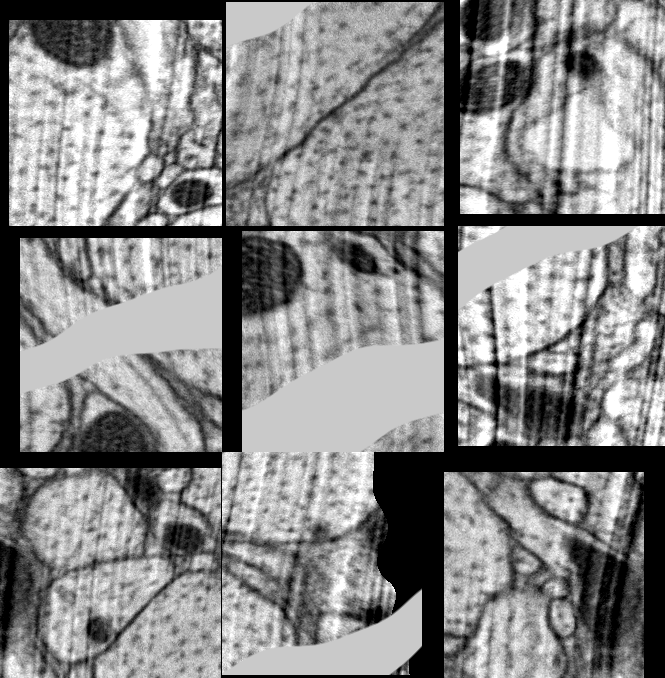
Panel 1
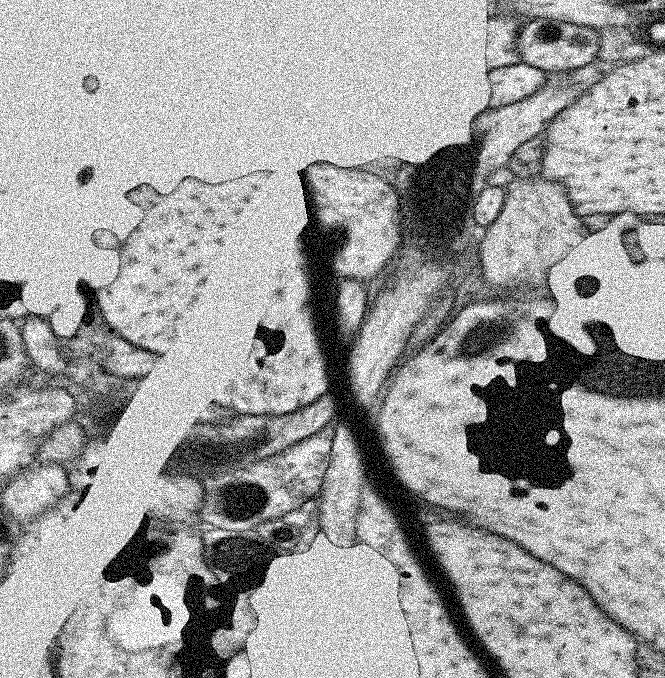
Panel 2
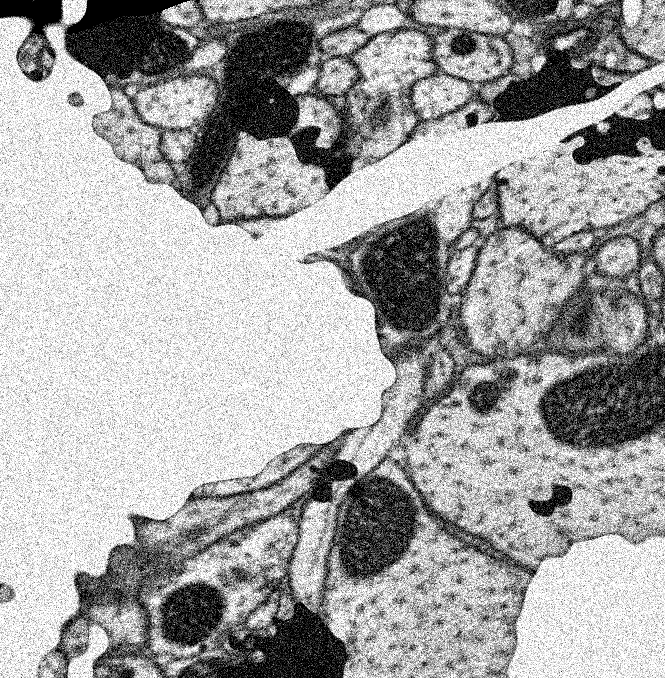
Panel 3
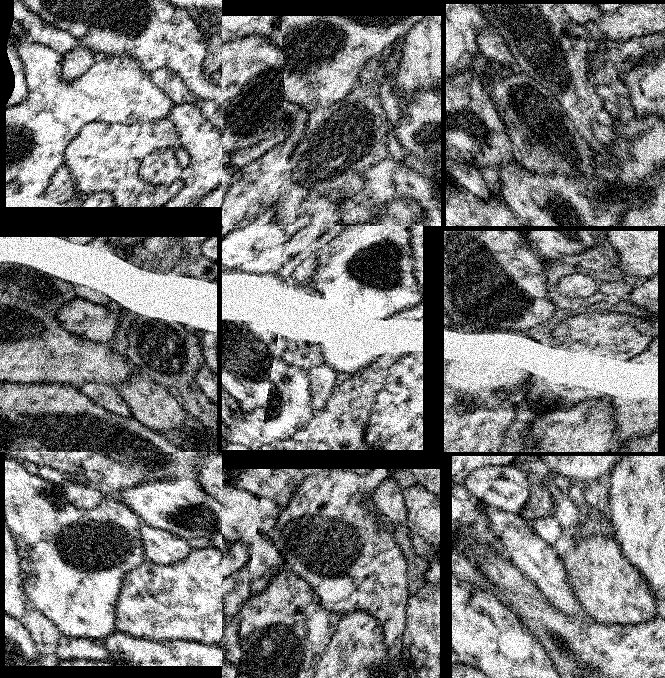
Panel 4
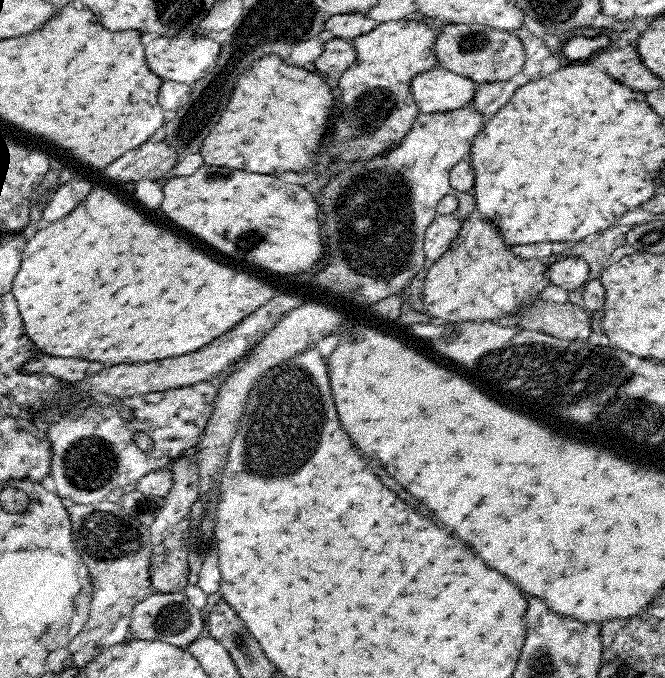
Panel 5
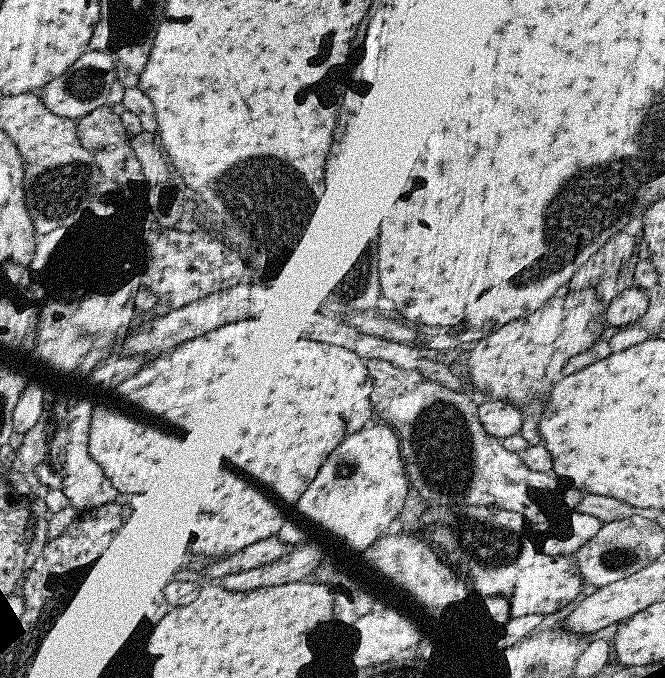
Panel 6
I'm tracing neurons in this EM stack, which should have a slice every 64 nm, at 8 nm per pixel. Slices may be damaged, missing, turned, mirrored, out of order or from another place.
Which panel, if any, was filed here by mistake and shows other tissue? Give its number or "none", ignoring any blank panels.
4

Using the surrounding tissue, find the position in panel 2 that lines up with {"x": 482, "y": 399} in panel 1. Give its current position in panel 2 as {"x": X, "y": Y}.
{"x": 266, "y": 448}

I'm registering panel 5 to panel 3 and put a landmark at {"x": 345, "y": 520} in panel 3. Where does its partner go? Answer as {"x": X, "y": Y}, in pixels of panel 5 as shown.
{"x": 260, "y": 408}

